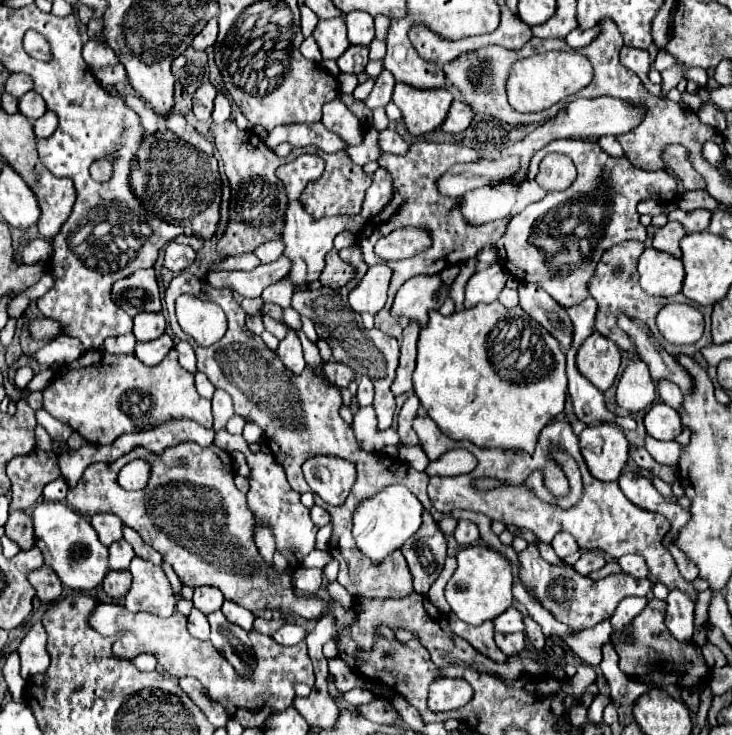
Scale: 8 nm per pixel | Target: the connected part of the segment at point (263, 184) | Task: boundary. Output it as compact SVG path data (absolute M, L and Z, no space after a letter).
M227 121L223 125L211 125L211 133L215 137L215 147L221 153L225 173L231 183L231 207L229 207L229 225L227 233L219 241L219 255L241 255L255 251L261 243L271 239L281 239L281 227L283 227L283 215L287 197L281 189L281 183L275 177L275 169L283 163L289 163L302 155L302 148L293 148L289 157L277 157L273 151L269 151L263 141L253 131L241 131L233 121Z

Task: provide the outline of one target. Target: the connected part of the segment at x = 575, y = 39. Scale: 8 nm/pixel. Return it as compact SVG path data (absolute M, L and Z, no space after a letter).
M599 25L591 27L591 29L573 29L573 31L567 35L567 43L569 43L573 49L579 49L579 47L585 47L585 45L593 43L599 33L601 33Z

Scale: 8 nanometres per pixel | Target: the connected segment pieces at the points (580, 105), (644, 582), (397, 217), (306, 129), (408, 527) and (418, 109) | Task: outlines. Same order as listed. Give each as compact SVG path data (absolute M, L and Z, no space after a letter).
M597 97L597 99L575 99L571 103L567 103L567 107L563 107L553 119L549 119L547 123L539 125L537 129L533 129L525 141L517 141L509 147L503 149L505 155L519 155L521 157L521 163L519 163L519 169L511 175L511 181L513 183L523 183L527 173L529 173L529 161L531 157L543 149L549 141L553 139L561 139L561 137L573 137L573 139L599 139L599 137L605 137L605 135L621 135L629 129L633 129L633 125L641 121L641 109L629 109L629 105L625 107L625 101L617 101L613 97Z
M527 545L527 549L519 553L519 581L533 593L533 597L543 605L543 609L547 609L557 621L569 625L575 633L595 627L605 619L611 619L621 599L629 595L645 597L651 591L649 579L635 579L625 573L611 573L605 579L593 581L579 575L569 565L551 565L541 559L535 545Z
M417 141L409 147L409 151L405 155L387 155L383 153L379 159L379 165L389 169L389 173L393 175L393 199L385 209L393 209L393 215L383 221L383 215L379 213L377 217L373 217L371 221L367 221L365 229L359 235L359 245L363 249L363 259L369 265L377 265L381 261L377 261L377 255L373 253L373 245L389 235L393 229L403 229L403 227L419 227L425 229L431 235L431 247L415 257L407 257L401 261L387 261L387 265L393 269L393 281L389 285L389 297L385 307L375 315L375 327L381 329L383 333L387 333L389 337L399 339L401 331L403 331L403 321L391 315L391 305L395 299L397 289L411 277L415 275L435 275L441 273L445 267L449 265L457 265L463 263L469 257L475 257L483 245L493 245L501 233L505 233L505 225L509 219L501 219L501 221L493 221L487 225L479 225L479 227L471 227L463 215L461 215L461 199L457 201L445 201L445 197L441 197L437 193L437 177L449 169L455 163L465 163L465 161L477 161L481 159L479 153L475 153L473 149L461 147L461 145L451 145L451 143L425 143L425 141Z
M321 121L309 123L309 125L287 125L287 127L277 127L269 133L267 145L277 147L279 143L291 143L293 147L307 147L315 145L323 149L325 153L337 153L347 147L347 143L337 137L335 133L329 133Z
M389 485L373 497L363 499L353 513L353 539L359 551L373 563L383 563L393 551L401 549L421 527L423 505L405 485Z
M397 81L393 103L401 109L405 125L411 135L423 135L445 121L445 113L453 103L453 93L449 89L415 89L407 83Z

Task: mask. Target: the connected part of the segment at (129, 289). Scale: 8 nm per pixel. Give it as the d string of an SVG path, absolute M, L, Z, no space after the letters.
M139 269L133 275L115 281L111 297L129 317L143 311L161 311L159 287L153 269Z

